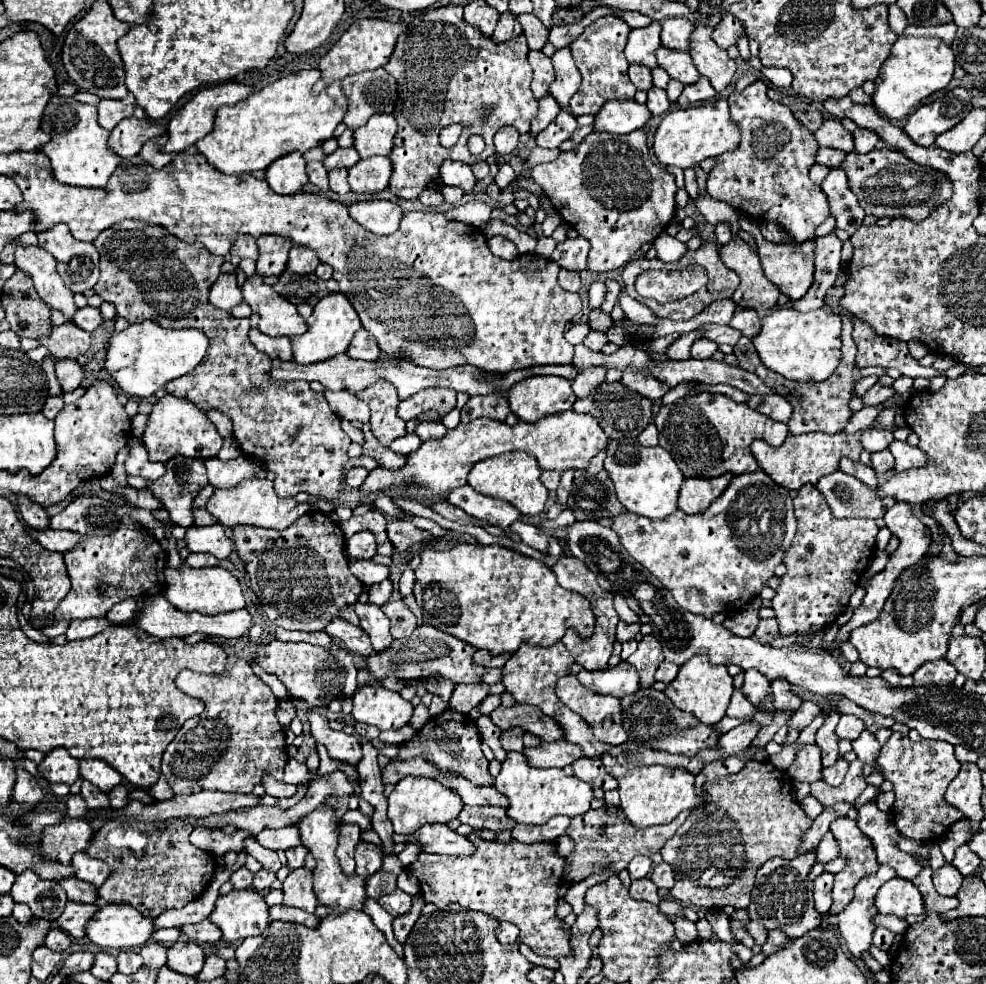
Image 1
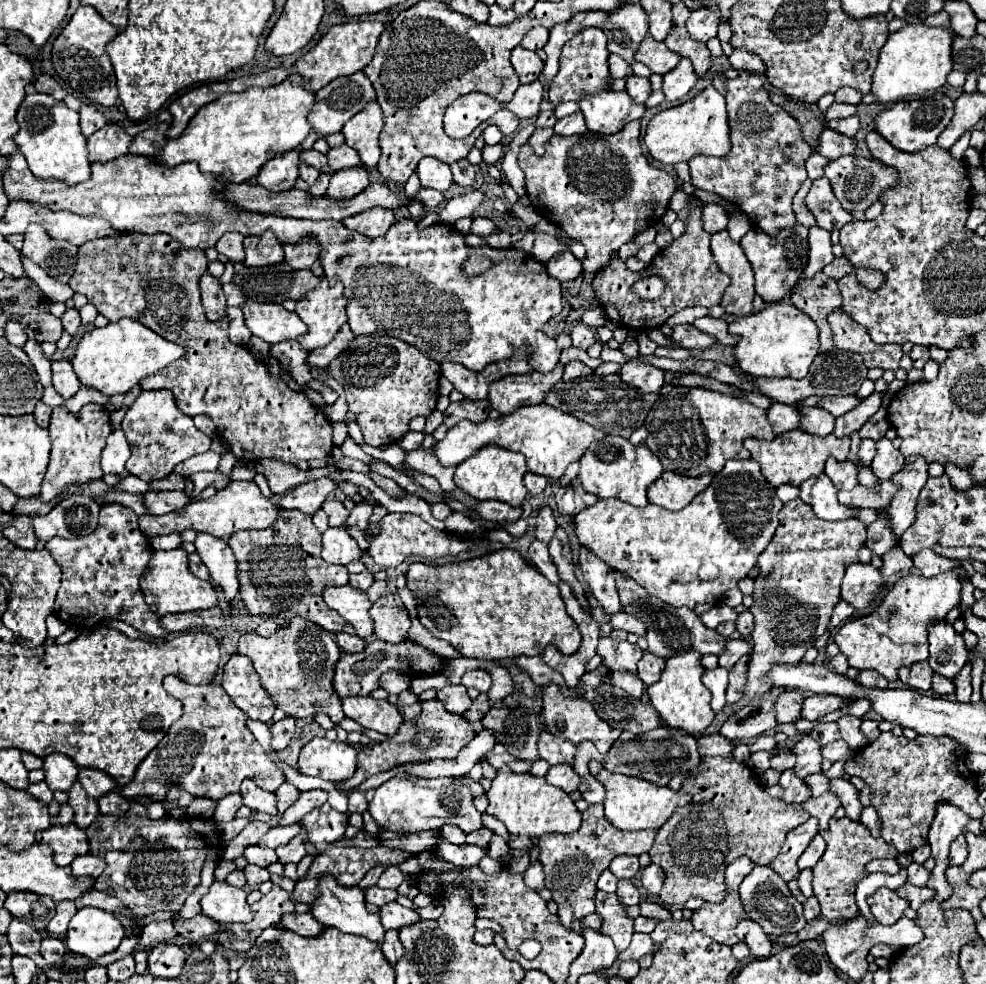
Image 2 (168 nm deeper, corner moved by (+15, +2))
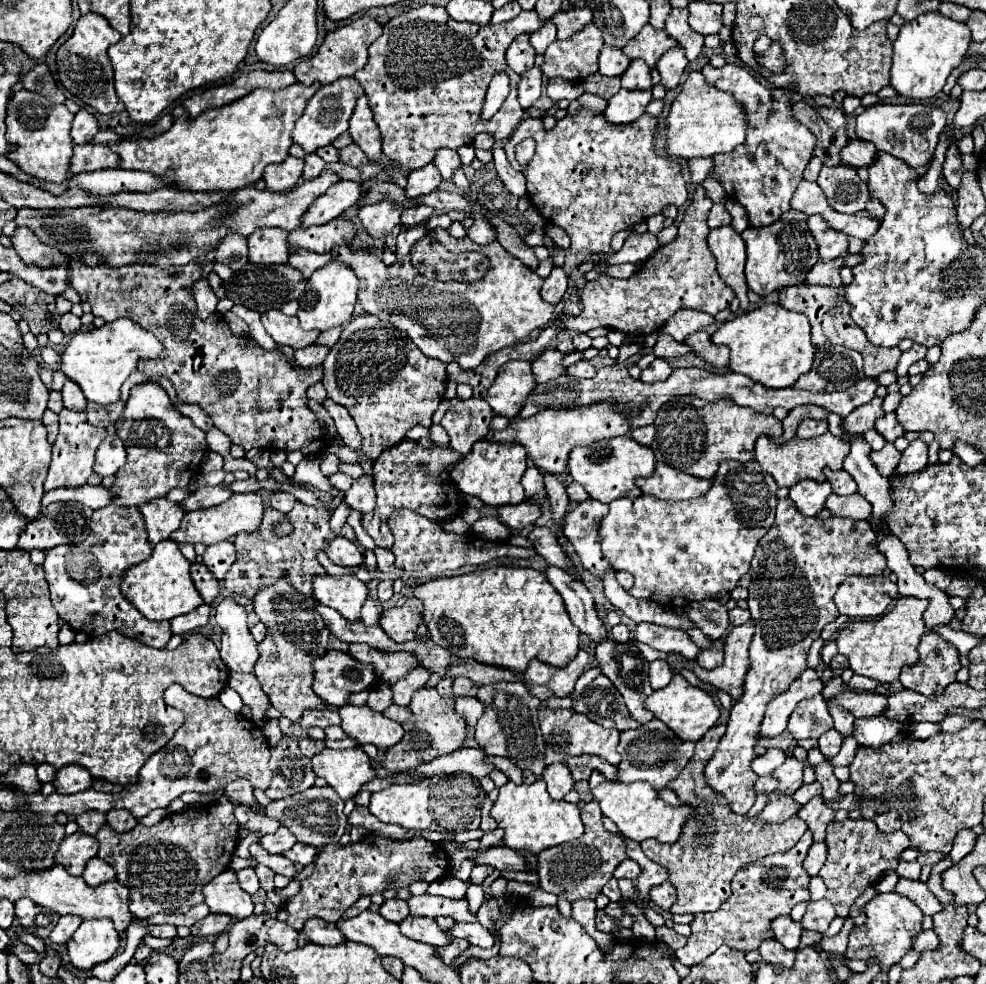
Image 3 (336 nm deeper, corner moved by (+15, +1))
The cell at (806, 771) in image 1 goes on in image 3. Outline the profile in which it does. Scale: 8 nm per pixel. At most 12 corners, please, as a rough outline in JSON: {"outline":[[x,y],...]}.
{"outline":[[770,793],[756,817],[766,825],[784,823],[800,805]]}

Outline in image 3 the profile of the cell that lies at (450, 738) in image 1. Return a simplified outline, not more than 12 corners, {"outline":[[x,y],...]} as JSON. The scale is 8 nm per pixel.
{"outline":[[436,689],[412,697],[388,771],[460,749],[466,721]]}

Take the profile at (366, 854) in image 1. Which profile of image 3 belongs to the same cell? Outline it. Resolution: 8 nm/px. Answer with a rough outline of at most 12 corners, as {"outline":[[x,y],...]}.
{"outline":[[367,835],[326,845],[288,899],[298,933],[364,895],[450,871],[438,845]]}

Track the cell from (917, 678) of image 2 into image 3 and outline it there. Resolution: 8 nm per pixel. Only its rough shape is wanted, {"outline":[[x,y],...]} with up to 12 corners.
{"outline":[[926,633],[900,683],[940,695],[962,667],[956,647]]}

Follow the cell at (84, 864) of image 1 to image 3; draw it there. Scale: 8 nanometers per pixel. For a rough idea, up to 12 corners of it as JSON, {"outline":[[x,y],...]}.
{"outline":[[94,857],[82,877],[90,887],[114,879],[114,869]]}

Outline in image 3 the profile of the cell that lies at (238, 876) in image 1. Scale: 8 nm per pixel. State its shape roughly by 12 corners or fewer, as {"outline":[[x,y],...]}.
{"outline":[[252,867],[238,871],[242,889],[250,895],[260,889]]}

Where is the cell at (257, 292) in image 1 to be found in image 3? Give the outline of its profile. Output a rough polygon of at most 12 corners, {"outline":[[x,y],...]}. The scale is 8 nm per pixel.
{"outline":[[278,309],[262,315],[262,325],[278,345],[314,345],[320,331],[304,331],[298,317]]}

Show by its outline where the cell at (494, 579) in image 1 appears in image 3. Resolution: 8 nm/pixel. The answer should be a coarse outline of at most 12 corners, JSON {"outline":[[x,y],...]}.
{"outline":[[540,571],[418,585],[430,639],[522,673],[566,667],[580,631]]}

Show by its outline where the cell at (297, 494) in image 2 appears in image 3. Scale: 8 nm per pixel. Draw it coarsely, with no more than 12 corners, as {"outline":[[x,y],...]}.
{"outline":[[274,493],[270,505],[288,513],[296,499],[292,493]]}

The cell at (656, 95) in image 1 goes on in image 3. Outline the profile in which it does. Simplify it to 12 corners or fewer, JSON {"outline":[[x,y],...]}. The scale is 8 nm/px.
{"outline":[[634,59],[620,77],[624,89],[652,89],[650,67]]}

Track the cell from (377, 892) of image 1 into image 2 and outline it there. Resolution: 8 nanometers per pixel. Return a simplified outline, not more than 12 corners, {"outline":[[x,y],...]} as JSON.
{"outline":[[380,886],[364,890],[366,902],[384,906],[394,900],[398,892],[384,890]]}

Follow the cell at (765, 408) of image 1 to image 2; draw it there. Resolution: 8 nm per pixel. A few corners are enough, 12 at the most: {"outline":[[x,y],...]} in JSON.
{"outline":[[772,402],[766,418],[774,434],[794,430],[800,414],[794,406]]}

